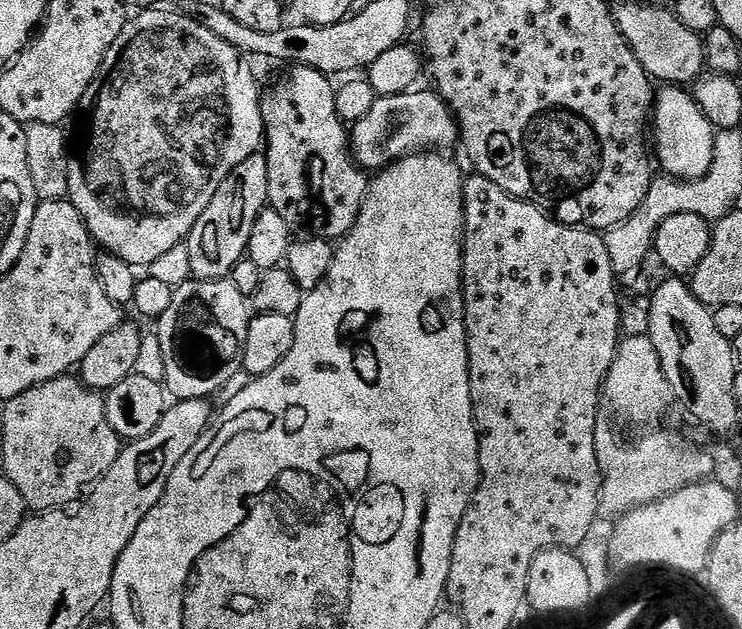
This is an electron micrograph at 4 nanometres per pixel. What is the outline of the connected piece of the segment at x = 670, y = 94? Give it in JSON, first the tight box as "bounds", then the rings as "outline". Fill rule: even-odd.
{"bounds":[654,86,717,180],"outline":[[[680,86],[661,87],[654,96],[654,156],[667,175],[678,180],[700,180],[714,162],[717,129],[702,114],[695,95]]]}

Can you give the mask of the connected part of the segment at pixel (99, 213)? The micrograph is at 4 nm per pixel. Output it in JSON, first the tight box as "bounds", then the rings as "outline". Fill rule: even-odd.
{"bounds":[67,10,265,266],"outline":[[[144,10],[133,15],[122,30],[122,34],[118,34],[114,46],[110,46],[110,50],[106,50],[106,58],[102,58],[102,66],[98,70],[94,82],[90,82],[80,103],[78,109],[80,137],[74,140],[74,151],[68,158],[67,199],[72,201],[78,214],[82,214],[93,241],[103,251],[114,254],[118,258],[130,262],[133,266],[141,266],[140,264],[149,266],[158,261],[162,254],[167,254],[174,247],[183,245],[188,239],[194,222],[198,222],[202,210],[206,210],[206,206],[210,206],[210,198],[214,198],[214,190],[218,190],[218,186],[222,186],[226,174],[230,174],[230,170],[234,170],[234,166],[246,162],[246,158],[257,155],[265,143],[264,119],[260,109],[262,88],[256,85],[256,76],[252,73],[251,66],[247,64],[249,61],[242,53],[234,46],[222,42],[222,38],[218,38],[218,34],[210,34],[210,30],[206,30],[206,26],[194,22],[179,11],[176,11],[177,13],[148,11]]]}

